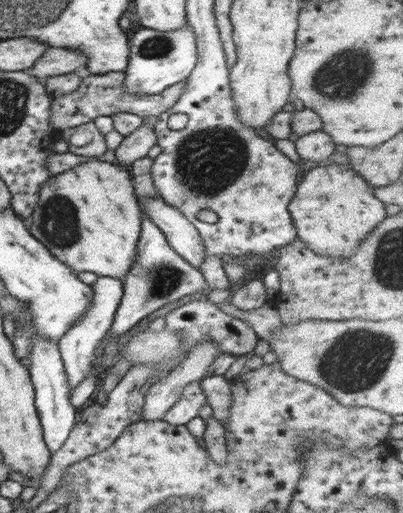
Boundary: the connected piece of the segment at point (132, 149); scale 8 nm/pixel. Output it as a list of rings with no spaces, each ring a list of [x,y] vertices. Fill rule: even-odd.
[[[143,123],[137,130],[123,139],[117,147],[116,162],[121,166],[130,165],[141,157],[147,157],[147,152],[157,144],[156,132],[152,124]]]

